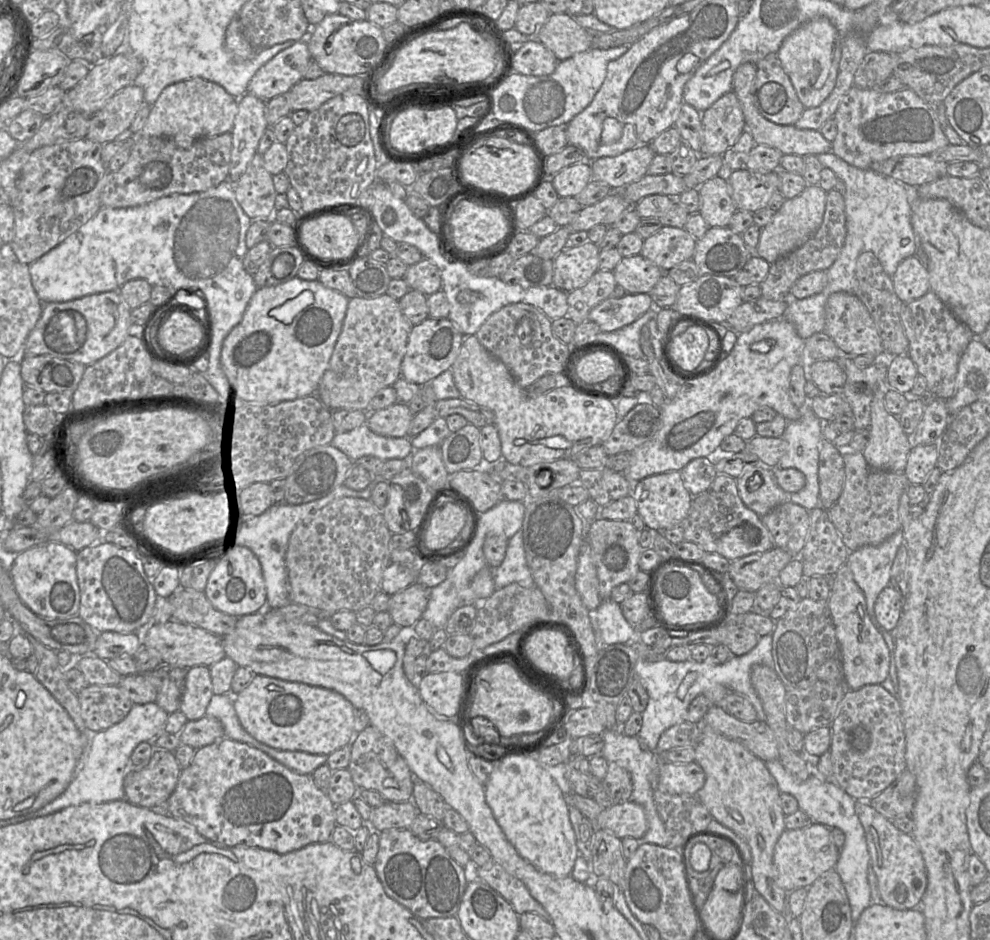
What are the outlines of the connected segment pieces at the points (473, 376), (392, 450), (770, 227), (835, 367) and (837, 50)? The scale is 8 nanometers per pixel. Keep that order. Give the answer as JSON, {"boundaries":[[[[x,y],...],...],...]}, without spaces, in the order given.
{"boundaries":[[[[475,334],[464,336],[459,354],[450,370],[461,398],[493,411],[493,424],[501,441],[501,460],[514,465],[529,466],[540,462],[570,459],[583,450],[601,444],[611,434],[618,421],[615,406],[610,400],[580,393],[565,384],[544,394],[529,396],[525,388],[517,384],[505,364],[489,353]]],[[[367,425],[336,434],[330,445],[339,449],[352,461],[363,456],[382,460],[410,458],[413,453],[408,437],[386,437],[372,432]]],[[[814,184],[807,186],[799,195],[786,199],[768,224],[761,228],[754,255],[763,258],[771,264],[805,243],[816,232],[823,221],[826,194],[827,192],[818,184]]],[[[816,360],[809,366],[807,380],[812,380],[824,394],[841,394],[846,374],[837,361]]],[[[826,17],[808,21],[782,42],[777,57],[805,108],[819,106],[832,92],[839,71],[842,37]]]]}

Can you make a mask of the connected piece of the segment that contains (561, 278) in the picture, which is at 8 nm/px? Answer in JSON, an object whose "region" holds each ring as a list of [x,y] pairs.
{"region":[[[590,241],[559,252],[553,259],[552,285],[566,293],[582,287],[598,271],[599,253],[597,244]]]}

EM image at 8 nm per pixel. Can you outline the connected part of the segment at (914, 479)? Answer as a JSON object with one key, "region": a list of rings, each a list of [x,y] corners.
{"region":[[[936,443],[913,445],[911,448],[904,474],[910,484],[923,484],[931,472],[937,467],[938,447]]]}

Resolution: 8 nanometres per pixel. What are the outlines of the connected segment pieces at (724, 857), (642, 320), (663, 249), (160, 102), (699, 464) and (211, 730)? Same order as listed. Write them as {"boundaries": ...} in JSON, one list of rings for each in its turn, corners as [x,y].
{"boundaries":[[[[696,834],[683,850],[689,890],[699,913],[718,872],[728,865],[743,866],[743,861],[738,848],[725,837]]],[[[647,310],[637,320],[612,332],[603,332],[597,335],[597,342],[610,348],[619,358],[631,356],[644,358],[639,343],[641,327],[652,318],[657,317],[657,312]]],[[[663,226],[644,239],[640,255],[668,271],[693,257],[697,240],[684,228]]],[[[203,78],[183,80],[168,85],[152,105],[148,118],[140,131],[142,136],[167,137],[182,148],[190,147],[196,140],[221,135],[232,130],[238,112],[238,98],[230,95],[222,86]]],[[[699,457],[691,460],[680,470],[680,474],[685,488],[692,496],[707,491],[718,475],[712,457]]],[[[205,715],[198,720],[187,721],[178,736],[181,744],[199,749],[224,737],[224,729],[218,719]]]]}

